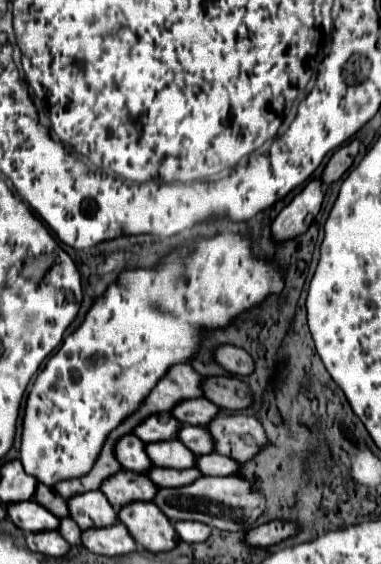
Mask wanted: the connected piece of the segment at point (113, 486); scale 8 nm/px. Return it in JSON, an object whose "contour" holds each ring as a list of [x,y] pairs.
{"contour":[[[120,470],[116,476],[108,478],[102,484],[102,492],[106,494],[108,502],[116,510],[120,510],[130,502],[152,502],[158,492],[158,486],[146,474]]]}

